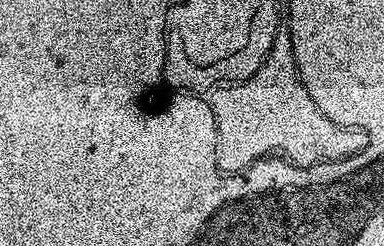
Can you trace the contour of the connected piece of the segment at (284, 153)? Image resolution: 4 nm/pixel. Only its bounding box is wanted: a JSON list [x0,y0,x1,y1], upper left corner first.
[210,26,368,175]

